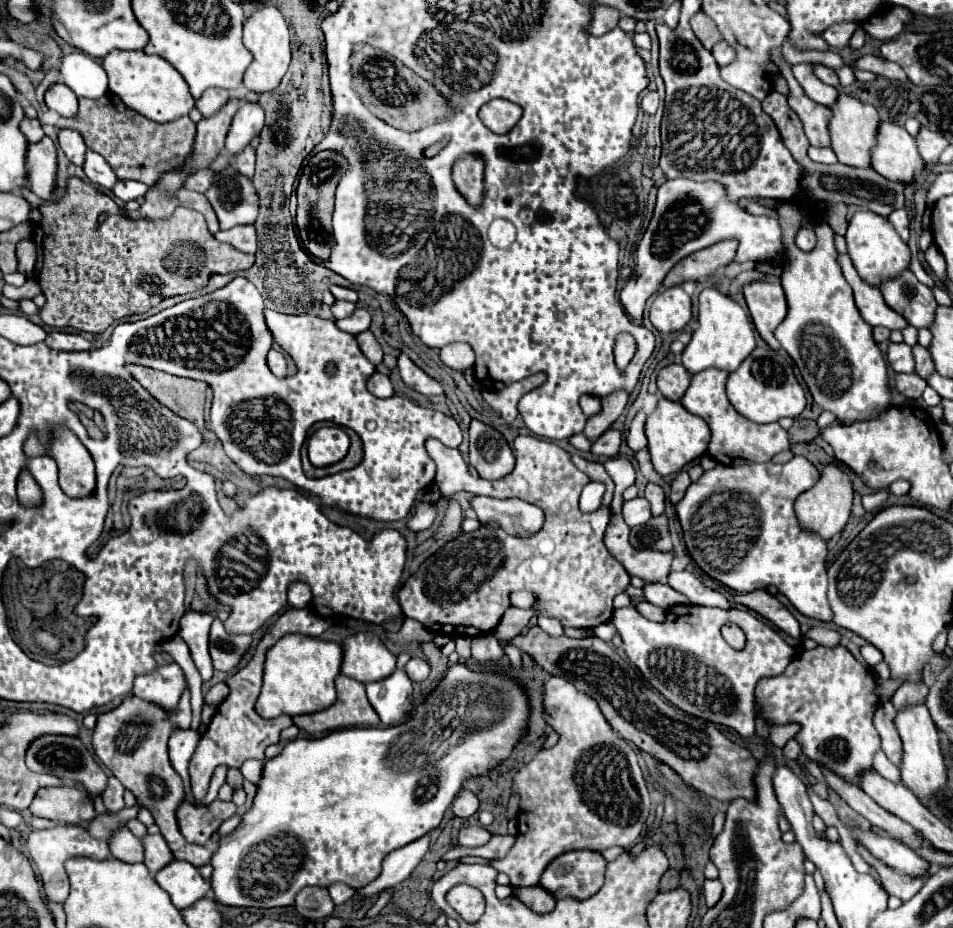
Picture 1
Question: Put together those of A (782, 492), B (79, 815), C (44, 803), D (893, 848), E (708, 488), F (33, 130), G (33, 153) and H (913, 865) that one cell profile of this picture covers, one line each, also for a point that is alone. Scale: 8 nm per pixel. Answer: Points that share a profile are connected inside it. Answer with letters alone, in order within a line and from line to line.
A E
B C
D H
F
G

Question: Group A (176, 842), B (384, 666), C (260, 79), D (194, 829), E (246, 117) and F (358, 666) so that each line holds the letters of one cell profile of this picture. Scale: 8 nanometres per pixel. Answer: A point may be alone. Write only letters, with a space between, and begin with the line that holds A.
A
B F
C
D
E

